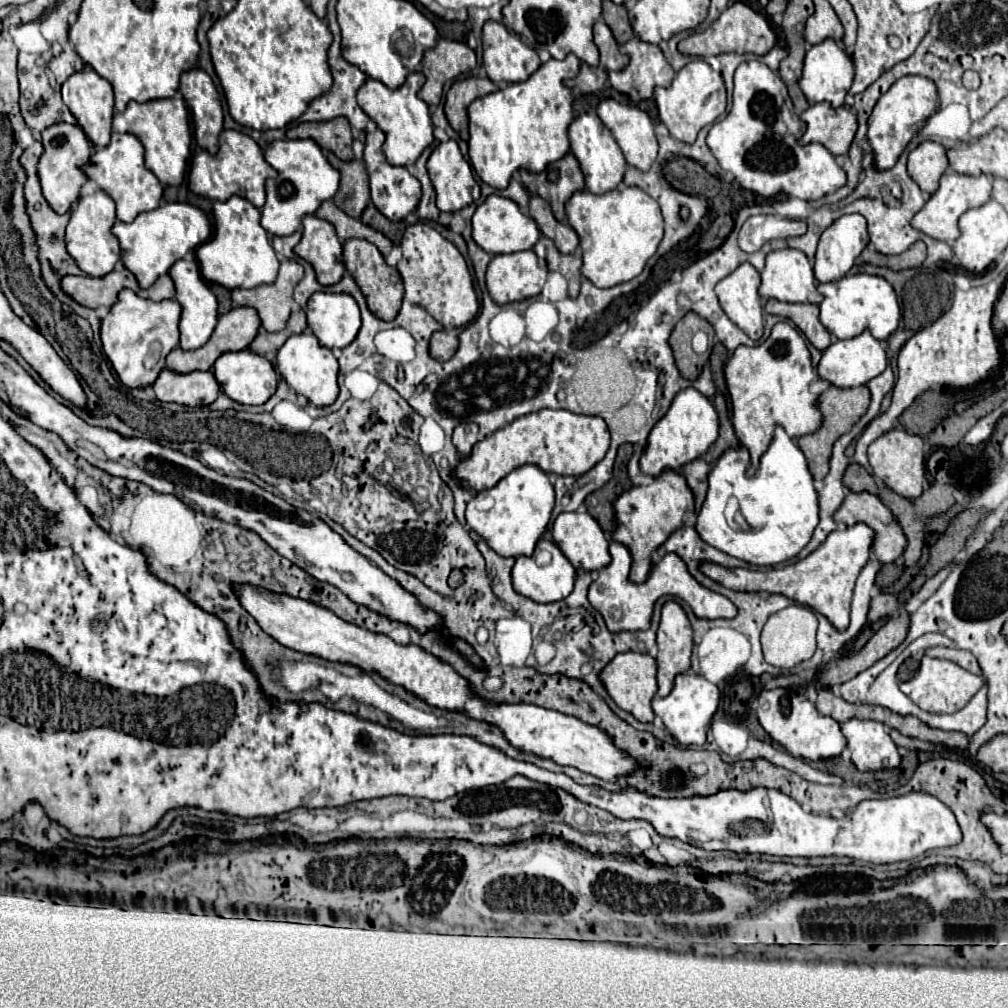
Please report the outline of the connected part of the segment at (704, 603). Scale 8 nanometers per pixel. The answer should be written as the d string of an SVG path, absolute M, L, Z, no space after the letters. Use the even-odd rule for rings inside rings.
M610 542L610 564L604 566L600 572L598 572L598 578L596 578L596 584L590 586L590 592L588 592L588 600L590 604L602 614L604 622L606 622L606 628L610 632L618 632L618 630L646 630L646 626L650 626L650 618L652 618L652 608L654 608L654 602L660 598L660 596L676 596L680 600L684 600L692 612L698 616L698 618L706 618L706 620L714 620L714 618L734 618L738 614L736 606L726 598L726 596L720 596L720 594L714 594L712 590L706 590L704 586L700 586L692 576L690 572L686 570L686 564L676 556L676 554L666 554L660 562L656 562L646 578L646 582L642 584L632 584L628 580L628 572L630 572L630 552L618 544L618 542ZM598 584L604 586L604 592L598 592Z

